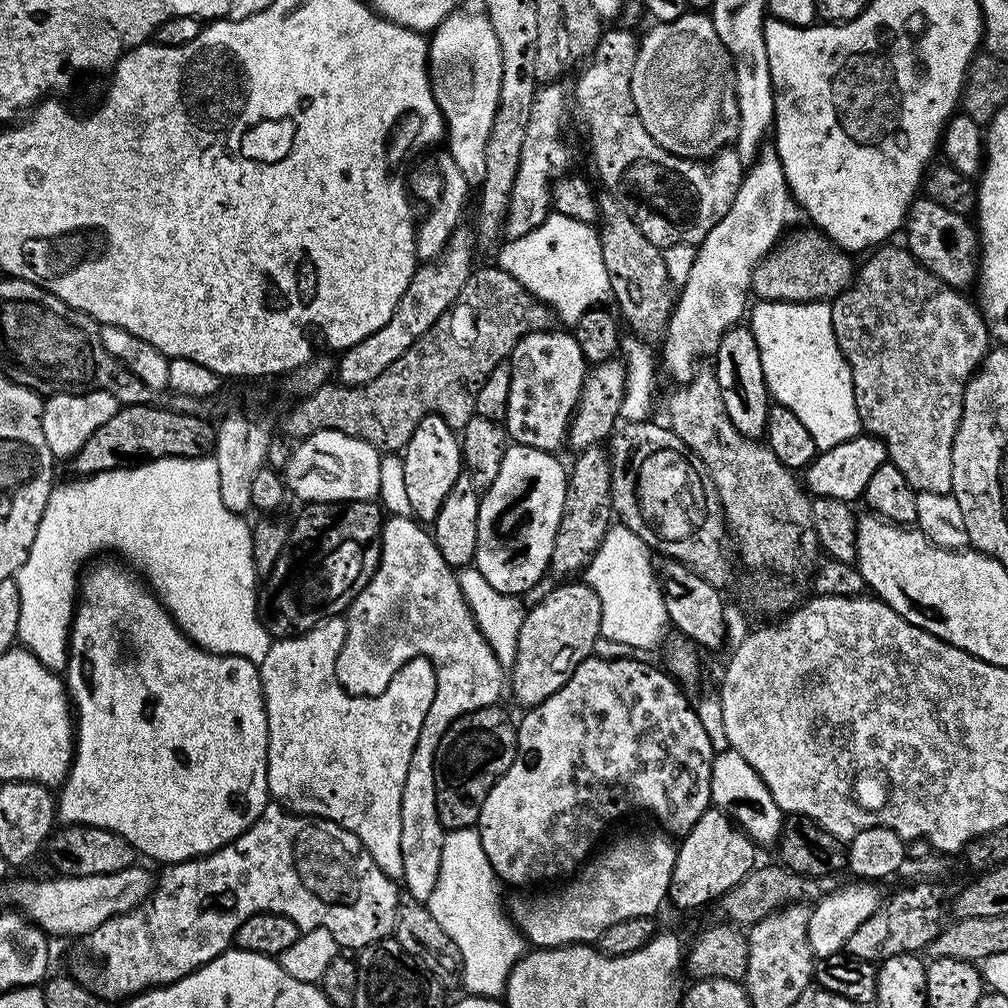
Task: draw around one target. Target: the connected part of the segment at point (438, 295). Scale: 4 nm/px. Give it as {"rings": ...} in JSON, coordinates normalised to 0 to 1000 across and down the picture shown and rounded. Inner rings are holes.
{"rings":[[[467,225],[451,226],[438,253],[414,265],[413,271],[407,276],[407,284],[403,284],[403,292],[399,292],[387,319],[383,319],[379,327],[359,335],[359,339],[336,350],[336,380],[346,383],[362,381],[375,375],[375,371],[379,371],[379,367],[383,367],[387,359],[399,355],[399,351],[403,351],[403,347],[407,347],[407,343],[411,343],[411,339],[419,335],[419,331],[423,331],[423,327],[427,327],[427,323],[431,323],[435,315],[438,315],[441,308],[456,297],[458,284],[462,284],[462,280],[469,272],[468,249],[473,249],[473,246],[472,232]]]}

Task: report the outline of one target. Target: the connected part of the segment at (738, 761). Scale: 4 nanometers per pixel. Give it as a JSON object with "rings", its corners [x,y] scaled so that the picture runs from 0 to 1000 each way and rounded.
{"rings":[[[725,744],[717,745],[711,745],[706,752],[706,771],[704,772],[706,798],[722,809],[728,816],[733,817],[734,822],[751,838],[769,838],[776,816],[772,796],[768,796],[762,781],[744,760],[744,756],[736,752],[736,748]]]}

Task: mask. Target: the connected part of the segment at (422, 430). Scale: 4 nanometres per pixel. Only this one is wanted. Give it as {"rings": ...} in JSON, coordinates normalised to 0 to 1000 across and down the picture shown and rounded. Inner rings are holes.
{"rings":[[[424,413],[411,427],[407,438],[399,446],[403,466],[403,494],[407,494],[409,512],[417,518],[428,518],[435,514],[446,482],[458,471],[456,438],[453,430],[438,413]]]}

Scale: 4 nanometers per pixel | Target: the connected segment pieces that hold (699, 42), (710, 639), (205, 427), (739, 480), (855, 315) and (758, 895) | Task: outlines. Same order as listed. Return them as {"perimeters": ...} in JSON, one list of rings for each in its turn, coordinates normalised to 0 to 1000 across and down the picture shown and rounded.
{"perimeters":[[[[684,10],[671,20],[651,22],[635,40],[635,49],[625,63],[627,72],[627,96],[631,112],[635,115],[641,133],[670,155],[682,159],[700,159],[729,140],[732,133],[732,97],[730,78],[726,68],[726,56],[720,50],[712,30],[708,30],[705,15],[697,11]]],[[[660,555],[658,559],[659,561],[654,561],[653,572],[666,622],[671,622],[674,630],[683,632],[695,644],[717,644],[719,642],[717,607],[720,595],[714,592],[717,591],[715,584],[704,581],[700,573],[688,569],[688,565],[685,565],[680,560],[664,555]]],[[[154,400],[141,403],[122,402],[102,423],[85,435],[81,446],[70,453],[76,473],[92,472],[128,458],[160,456],[166,452],[206,452],[214,442],[214,421],[192,411],[177,411]]],[[[705,364],[697,365],[689,368],[686,377],[672,384],[672,389],[664,395],[662,420],[667,429],[673,431],[673,435],[677,435],[677,438],[681,438],[681,442],[685,442],[688,450],[692,450],[692,454],[696,454],[718,504],[718,523],[732,556],[734,551],[735,558],[744,566],[754,567],[746,575],[747,597],[758,607],[781,608],[795,594],[794,582],[803,578],[812,560],[810,551],[814,551],[815,548],[808,530],[806,496],[795,477],[786,473],[789,472],[787,465],[776,462],[776,458],[772,458],[772,454],[768,454],[768,450],[762,445],[761,439],[745,437],[743,433],[737,433],[732,431],[732,427],[728,427],[728,419],[724,419],[720,411],[720,399],[716,399],[716,383],[712,383],[709,368]]],[[[881,240],[870,245],[864,252],[856,255],[857,263],[850,265],[843,285],[835,292],[831,292],[825,303],[825,322],[827,335],[843,363],[843,371],[847,379],[847,403],[851,407],[854,426],[862,433],[874,437],[881,447],[881,455],[891,466],[895,466],[899,478],[908,488],[922,488],[923,490],[941,490],[944,487],[944,451],[946,450],[946,431],[950,427],[950,419],[954,415],[956,402],[956,388],[961,377],[968,370],[972,360],[982,348],[982,334],[980,320],[973,313],[971,305],[959,298],[957,291],[950,286],[943,286],[938,280],[932,278],[923,268],[915,265],[901,251],[900,245],[888,246],[888,241]]],[[[767,855],[757,861],[751,859],[732,879],[724,882],[720,888],[715,889],[712,900],[719,905],[721,912],[731,919],[745,919],[754,913],[772,904],[778,898],[791,895],[806,895],[811,891],[826,884],[825,869],[815,869],[813,872],[804,869],[793,869],[790,865]]]]}

